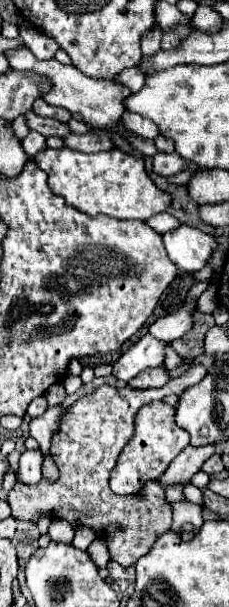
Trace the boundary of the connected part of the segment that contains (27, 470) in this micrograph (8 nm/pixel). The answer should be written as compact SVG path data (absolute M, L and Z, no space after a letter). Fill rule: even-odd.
M24 451L20 457L20 467L16 471L18 481L24 485L36 485L42 479L40 465L42 465L40 451Z

